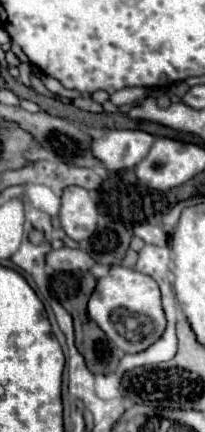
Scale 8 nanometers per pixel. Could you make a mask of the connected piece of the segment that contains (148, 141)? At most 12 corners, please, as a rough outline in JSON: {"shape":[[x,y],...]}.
{"shape":[[109,130],[93,140],[109,170],[133,168],[155,138],[143,130]]}

